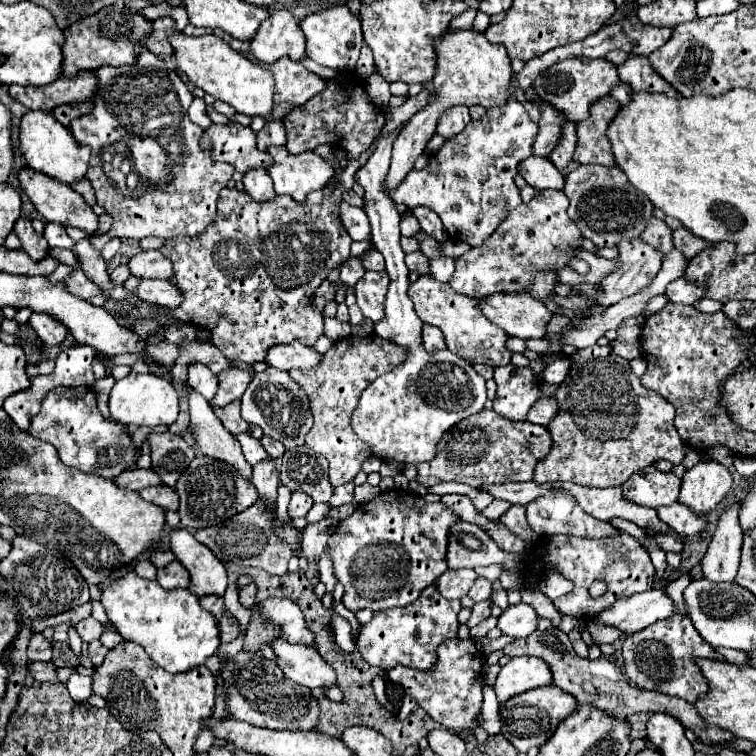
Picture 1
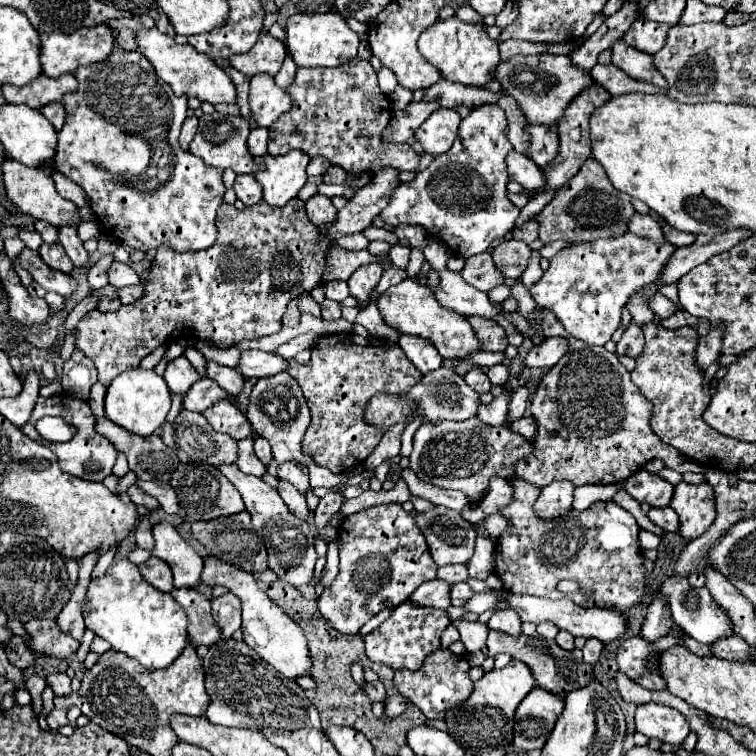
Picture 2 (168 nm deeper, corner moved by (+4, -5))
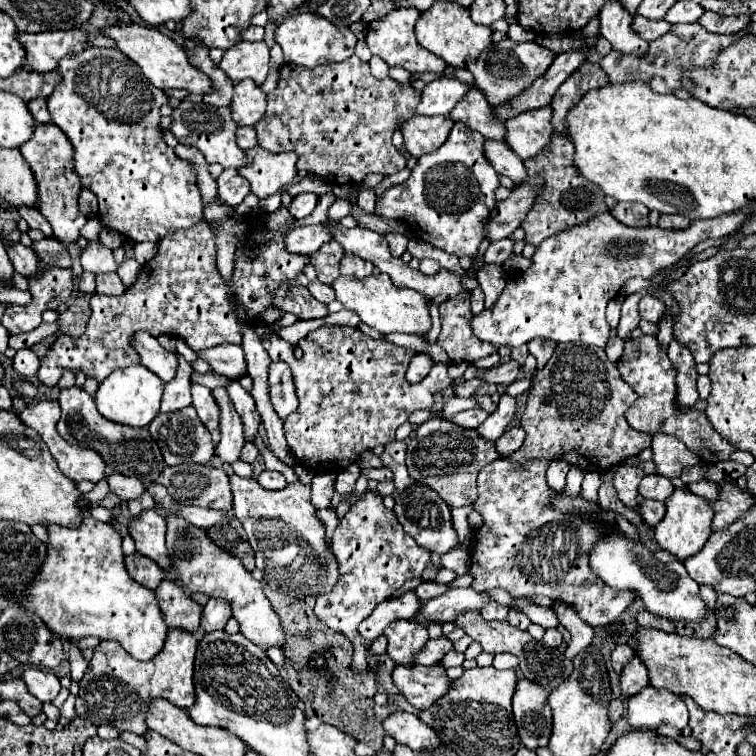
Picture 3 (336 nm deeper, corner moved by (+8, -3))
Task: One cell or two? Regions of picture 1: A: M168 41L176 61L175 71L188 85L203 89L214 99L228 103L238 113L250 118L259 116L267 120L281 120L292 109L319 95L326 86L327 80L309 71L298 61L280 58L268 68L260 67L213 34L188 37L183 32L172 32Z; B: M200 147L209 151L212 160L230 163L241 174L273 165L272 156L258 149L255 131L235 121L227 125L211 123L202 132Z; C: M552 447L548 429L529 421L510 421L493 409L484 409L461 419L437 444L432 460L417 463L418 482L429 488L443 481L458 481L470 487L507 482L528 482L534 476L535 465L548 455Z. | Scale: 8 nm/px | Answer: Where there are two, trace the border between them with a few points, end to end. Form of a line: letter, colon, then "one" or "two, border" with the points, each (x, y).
A: two, border (268, 67), (271, 72), (273, 87), (271, 117)
B: one
C: one

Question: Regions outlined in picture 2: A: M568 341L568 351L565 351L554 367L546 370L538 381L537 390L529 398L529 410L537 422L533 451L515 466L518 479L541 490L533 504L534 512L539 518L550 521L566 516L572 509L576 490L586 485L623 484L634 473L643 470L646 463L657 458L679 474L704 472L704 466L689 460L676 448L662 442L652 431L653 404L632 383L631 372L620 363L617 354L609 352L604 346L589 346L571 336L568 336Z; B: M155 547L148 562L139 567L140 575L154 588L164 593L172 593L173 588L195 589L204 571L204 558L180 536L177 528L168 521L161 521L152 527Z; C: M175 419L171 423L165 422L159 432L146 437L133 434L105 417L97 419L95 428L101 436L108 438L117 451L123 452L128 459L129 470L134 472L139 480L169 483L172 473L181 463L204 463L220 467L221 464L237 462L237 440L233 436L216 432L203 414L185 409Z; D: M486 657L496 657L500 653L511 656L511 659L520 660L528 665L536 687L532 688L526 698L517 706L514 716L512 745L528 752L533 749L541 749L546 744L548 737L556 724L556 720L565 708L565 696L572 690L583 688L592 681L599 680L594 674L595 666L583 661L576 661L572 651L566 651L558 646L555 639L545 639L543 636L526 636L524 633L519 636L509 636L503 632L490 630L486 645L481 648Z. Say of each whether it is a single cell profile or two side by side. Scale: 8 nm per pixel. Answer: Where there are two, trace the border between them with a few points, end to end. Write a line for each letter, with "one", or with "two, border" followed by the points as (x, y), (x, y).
A: two, border (576, 489), (565, 479), (557, 479), (548, 483), (541, 490)
B: two, border (151, 555), (159, 557), (170, 568), (172, 582), (175, 587)
C: two, border (158, 432), (161, 439), (181, 462)
D: two, border (537, 685), (553, 692), (562, 701)

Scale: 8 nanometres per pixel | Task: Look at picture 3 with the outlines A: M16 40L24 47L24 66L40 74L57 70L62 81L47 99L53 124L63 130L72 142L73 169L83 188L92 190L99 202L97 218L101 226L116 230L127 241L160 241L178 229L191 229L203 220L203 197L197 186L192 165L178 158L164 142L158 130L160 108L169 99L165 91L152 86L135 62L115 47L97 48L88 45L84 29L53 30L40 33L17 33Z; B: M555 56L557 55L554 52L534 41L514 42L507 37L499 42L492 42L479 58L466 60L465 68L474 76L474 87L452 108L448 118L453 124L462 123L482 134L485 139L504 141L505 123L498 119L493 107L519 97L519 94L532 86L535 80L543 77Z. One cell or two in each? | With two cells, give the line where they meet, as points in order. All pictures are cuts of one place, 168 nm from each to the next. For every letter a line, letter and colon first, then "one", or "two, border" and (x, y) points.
A: two, border (88, 47), (77, 53), (65, 56), (58, 63), (57, 69)
B: two, border (473, 88), (475, 87), (492, 107)

